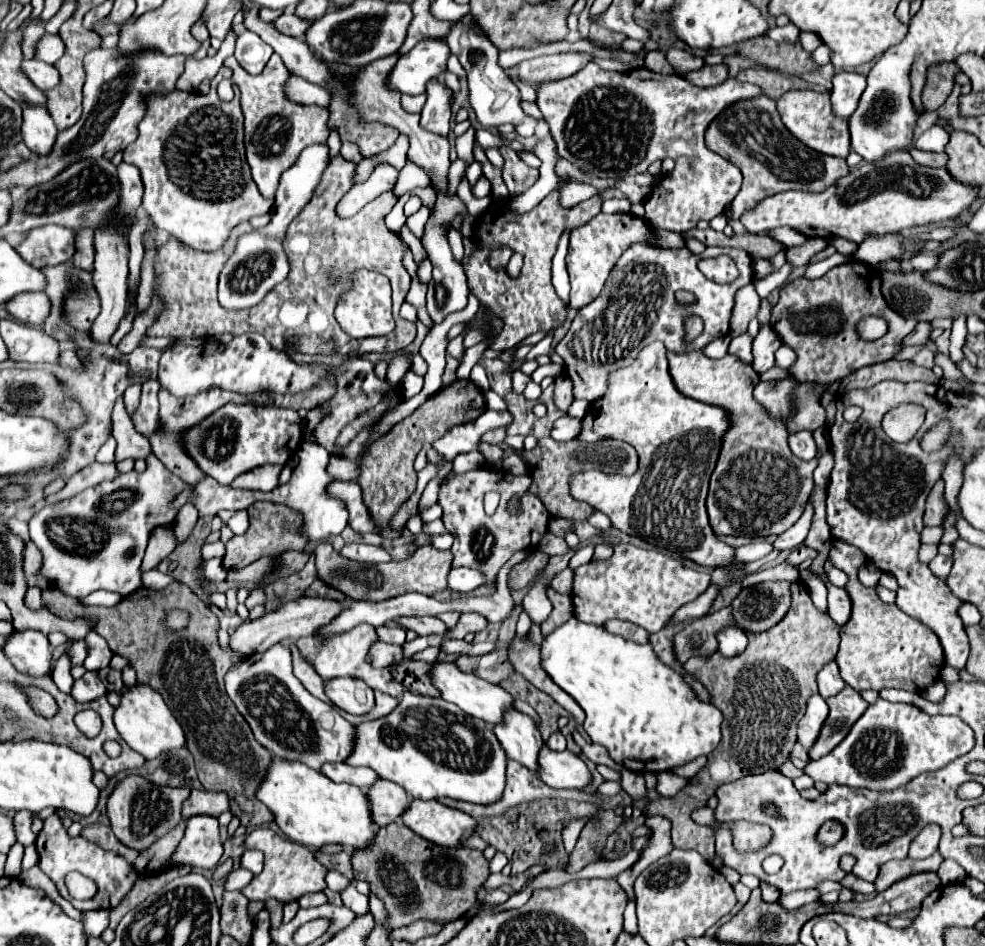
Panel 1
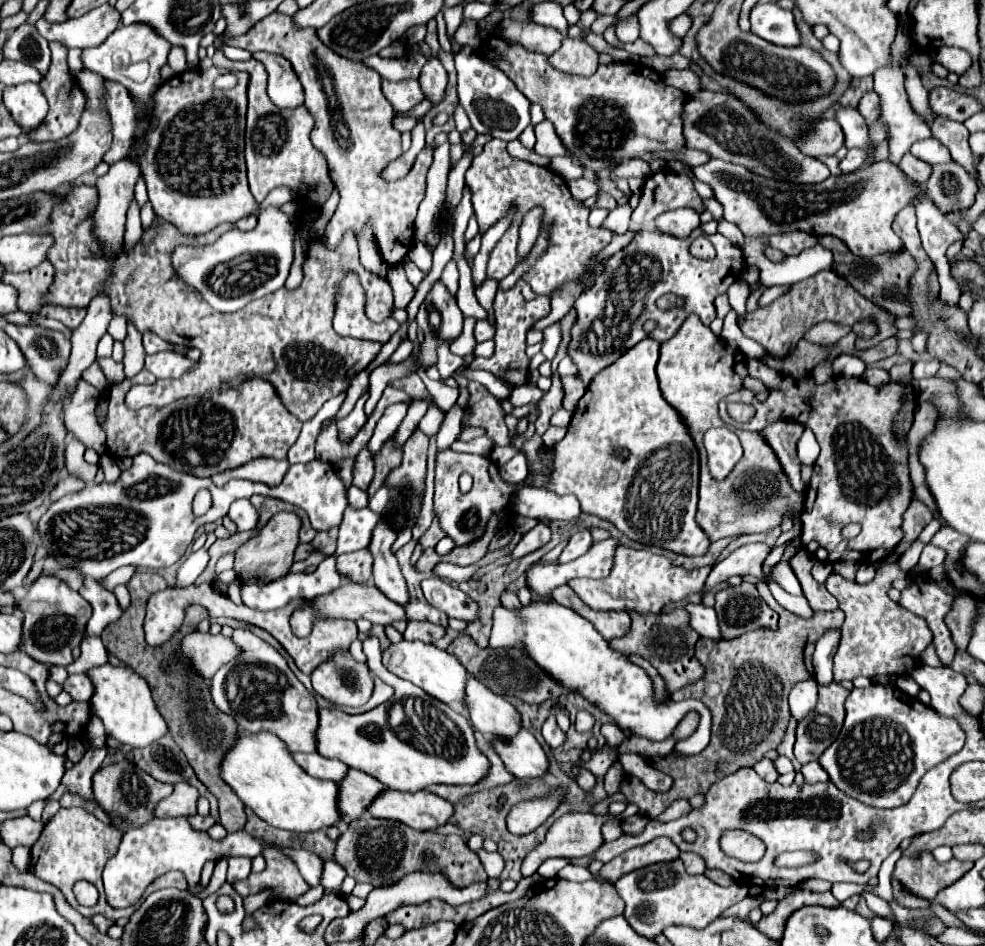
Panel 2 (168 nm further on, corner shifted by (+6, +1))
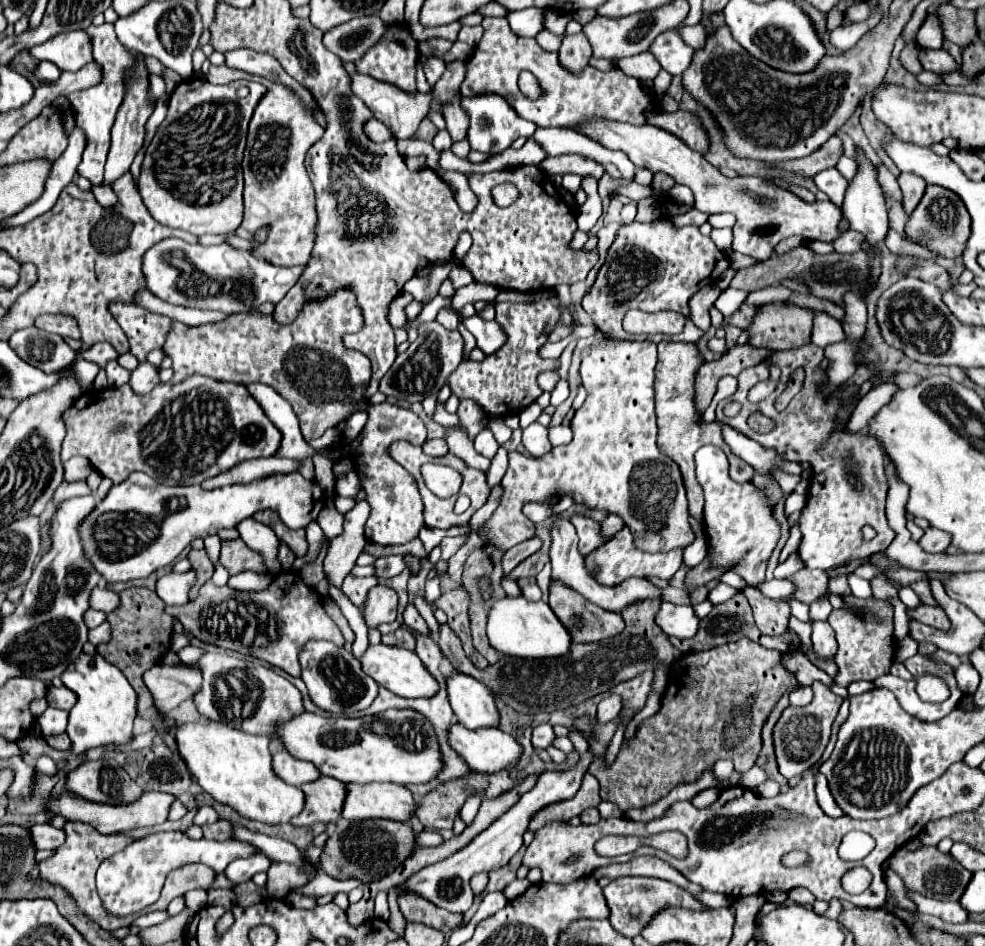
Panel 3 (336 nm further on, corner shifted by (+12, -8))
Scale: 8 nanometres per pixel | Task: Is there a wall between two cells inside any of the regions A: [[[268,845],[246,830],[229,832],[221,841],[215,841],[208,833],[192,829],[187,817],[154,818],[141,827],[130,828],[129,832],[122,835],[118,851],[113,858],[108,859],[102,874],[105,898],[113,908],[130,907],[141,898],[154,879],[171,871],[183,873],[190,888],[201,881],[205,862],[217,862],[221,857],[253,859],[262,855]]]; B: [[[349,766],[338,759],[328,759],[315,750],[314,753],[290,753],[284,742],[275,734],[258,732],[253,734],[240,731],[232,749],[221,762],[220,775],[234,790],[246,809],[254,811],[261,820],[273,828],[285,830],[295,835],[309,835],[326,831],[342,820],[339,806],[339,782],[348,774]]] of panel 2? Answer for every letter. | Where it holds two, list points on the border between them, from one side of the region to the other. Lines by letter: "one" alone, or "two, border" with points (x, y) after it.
A: one
B: two, border (292, 753), (291, 755), (296, 763), (308, 774), (319, 779), (329, 779), (338, 783)

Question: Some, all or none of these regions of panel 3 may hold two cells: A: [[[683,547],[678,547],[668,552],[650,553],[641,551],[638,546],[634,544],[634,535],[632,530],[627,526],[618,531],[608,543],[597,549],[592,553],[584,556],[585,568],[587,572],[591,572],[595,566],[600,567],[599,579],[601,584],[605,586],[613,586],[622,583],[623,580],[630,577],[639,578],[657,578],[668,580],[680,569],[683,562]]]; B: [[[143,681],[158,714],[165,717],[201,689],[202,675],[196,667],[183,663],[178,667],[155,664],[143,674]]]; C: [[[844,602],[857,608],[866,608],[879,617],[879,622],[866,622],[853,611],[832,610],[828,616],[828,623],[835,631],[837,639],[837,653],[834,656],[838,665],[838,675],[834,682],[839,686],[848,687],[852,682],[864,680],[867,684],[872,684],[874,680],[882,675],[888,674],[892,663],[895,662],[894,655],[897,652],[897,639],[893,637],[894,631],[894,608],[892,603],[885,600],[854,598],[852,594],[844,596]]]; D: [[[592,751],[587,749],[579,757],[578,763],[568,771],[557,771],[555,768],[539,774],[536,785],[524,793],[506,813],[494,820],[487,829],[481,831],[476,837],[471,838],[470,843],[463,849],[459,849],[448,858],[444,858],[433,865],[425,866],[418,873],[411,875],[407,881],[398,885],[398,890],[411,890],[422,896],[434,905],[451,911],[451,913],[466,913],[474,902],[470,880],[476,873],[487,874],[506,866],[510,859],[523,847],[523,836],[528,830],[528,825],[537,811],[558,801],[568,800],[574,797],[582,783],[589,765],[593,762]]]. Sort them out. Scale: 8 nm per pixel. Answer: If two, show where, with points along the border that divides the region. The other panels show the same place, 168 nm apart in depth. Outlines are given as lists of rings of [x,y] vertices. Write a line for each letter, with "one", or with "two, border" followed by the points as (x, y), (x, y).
A: one
B: one
C: one
D: one

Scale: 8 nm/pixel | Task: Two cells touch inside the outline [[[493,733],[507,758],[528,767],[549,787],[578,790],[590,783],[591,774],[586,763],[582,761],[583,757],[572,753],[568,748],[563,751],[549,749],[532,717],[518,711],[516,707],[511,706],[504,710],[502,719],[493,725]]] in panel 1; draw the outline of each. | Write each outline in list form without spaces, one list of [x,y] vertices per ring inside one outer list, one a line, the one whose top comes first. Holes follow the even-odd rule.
[[[511,706],[504,710],[499,723],[493,725],[493,733],[496,739],[498,739],[502,750],[506,753],[507,758],[522,763],[522,765],[528,767],[534,774],[537,774],[538,751],[542,748],[544,741],[532,717]]]
[[[543,743],[538,751],[537,776],[549,787],[557,789],[581,789],[590,783],[591,774],[582,756],[568,748],[552,751]]]

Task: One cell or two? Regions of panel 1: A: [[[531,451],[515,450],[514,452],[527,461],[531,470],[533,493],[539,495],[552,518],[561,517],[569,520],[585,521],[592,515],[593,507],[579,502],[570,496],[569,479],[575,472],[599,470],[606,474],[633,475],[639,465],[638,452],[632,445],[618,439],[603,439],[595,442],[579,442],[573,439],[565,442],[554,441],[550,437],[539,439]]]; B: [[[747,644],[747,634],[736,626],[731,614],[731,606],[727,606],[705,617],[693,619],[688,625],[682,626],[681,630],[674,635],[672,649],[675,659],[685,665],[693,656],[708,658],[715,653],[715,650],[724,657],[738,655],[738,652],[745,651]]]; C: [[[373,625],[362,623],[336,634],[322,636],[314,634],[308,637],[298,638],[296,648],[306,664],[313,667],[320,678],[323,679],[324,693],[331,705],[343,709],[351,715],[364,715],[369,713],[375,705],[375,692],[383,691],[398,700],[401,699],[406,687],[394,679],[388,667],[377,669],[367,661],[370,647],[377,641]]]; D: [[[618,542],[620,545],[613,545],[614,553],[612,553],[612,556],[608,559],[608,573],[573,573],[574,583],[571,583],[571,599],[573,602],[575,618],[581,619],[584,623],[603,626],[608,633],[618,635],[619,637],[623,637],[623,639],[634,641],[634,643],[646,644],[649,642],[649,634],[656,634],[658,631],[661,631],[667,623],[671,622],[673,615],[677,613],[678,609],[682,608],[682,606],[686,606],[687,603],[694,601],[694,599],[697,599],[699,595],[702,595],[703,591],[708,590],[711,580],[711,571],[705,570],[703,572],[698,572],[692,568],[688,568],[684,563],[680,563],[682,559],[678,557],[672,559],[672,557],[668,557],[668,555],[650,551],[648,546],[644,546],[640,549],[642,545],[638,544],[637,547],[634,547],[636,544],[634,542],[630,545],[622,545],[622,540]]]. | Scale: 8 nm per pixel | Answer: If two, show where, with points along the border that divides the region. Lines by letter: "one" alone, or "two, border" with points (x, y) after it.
A: one
B: two, border (735, 626), (727, 623), (715, 634), (716, 649)
C: two, border (323, 682), (326, 679), (337, 676), (355, 676), (361, 678), (374, 692)
D: two, border (603, 626), (610, 618), (619, 618), (638, 624), (648, 634)

